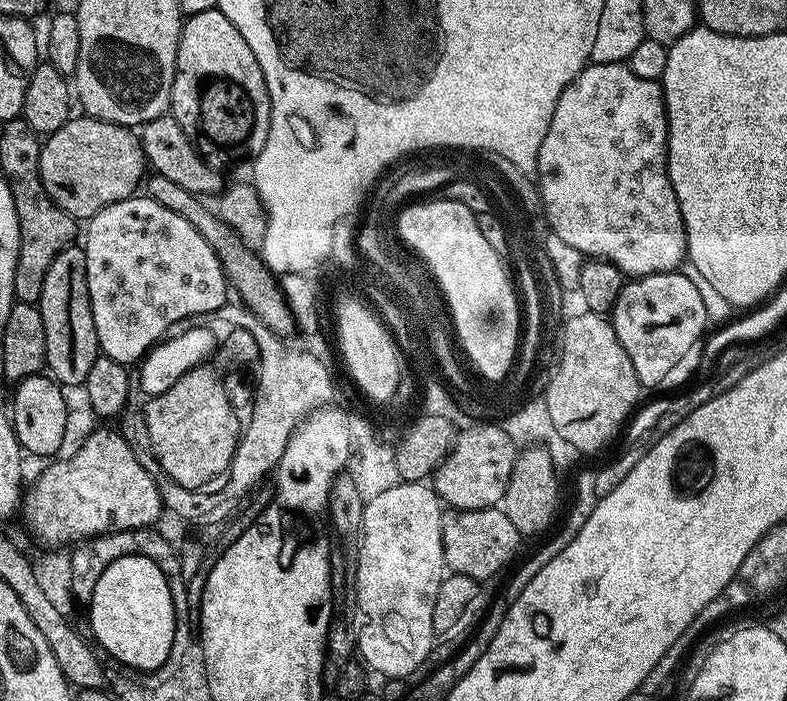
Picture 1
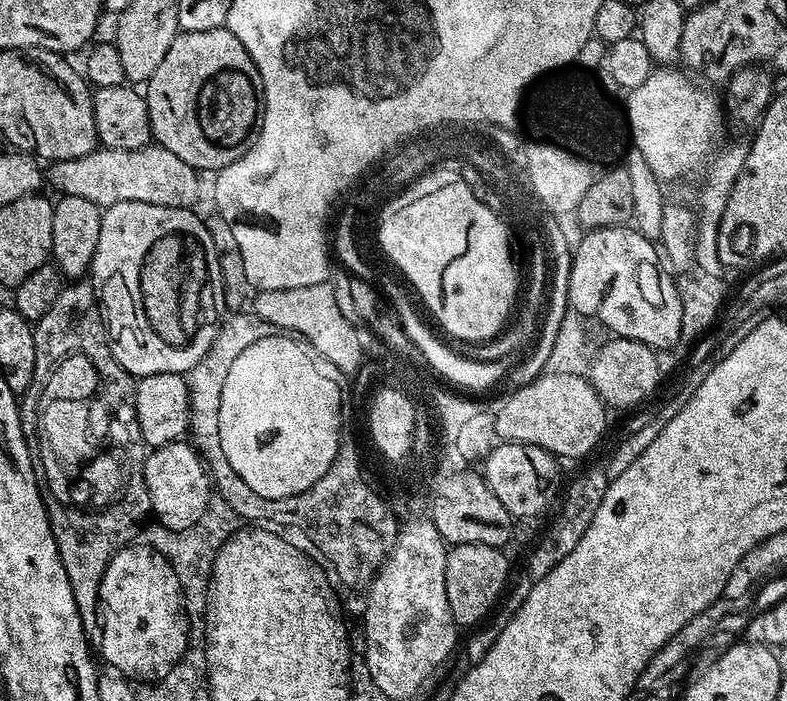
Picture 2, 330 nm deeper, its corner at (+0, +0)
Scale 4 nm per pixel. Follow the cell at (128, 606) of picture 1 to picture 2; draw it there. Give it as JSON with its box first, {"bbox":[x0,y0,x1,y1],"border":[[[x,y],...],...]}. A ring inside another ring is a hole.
{"bbox":[98,542,188,682],"border":[[[133,542],[122,549],[106,566],[106,574],[100,583],[99,611],[102,613],[102,638],[98,645],[100,656],[109,664],[113,673],[129,681],[155,682],[166,678],[175,663],[184,657],[188,648],[188,616],[185,612],[179,578],[163,554],[146,545]]]}

